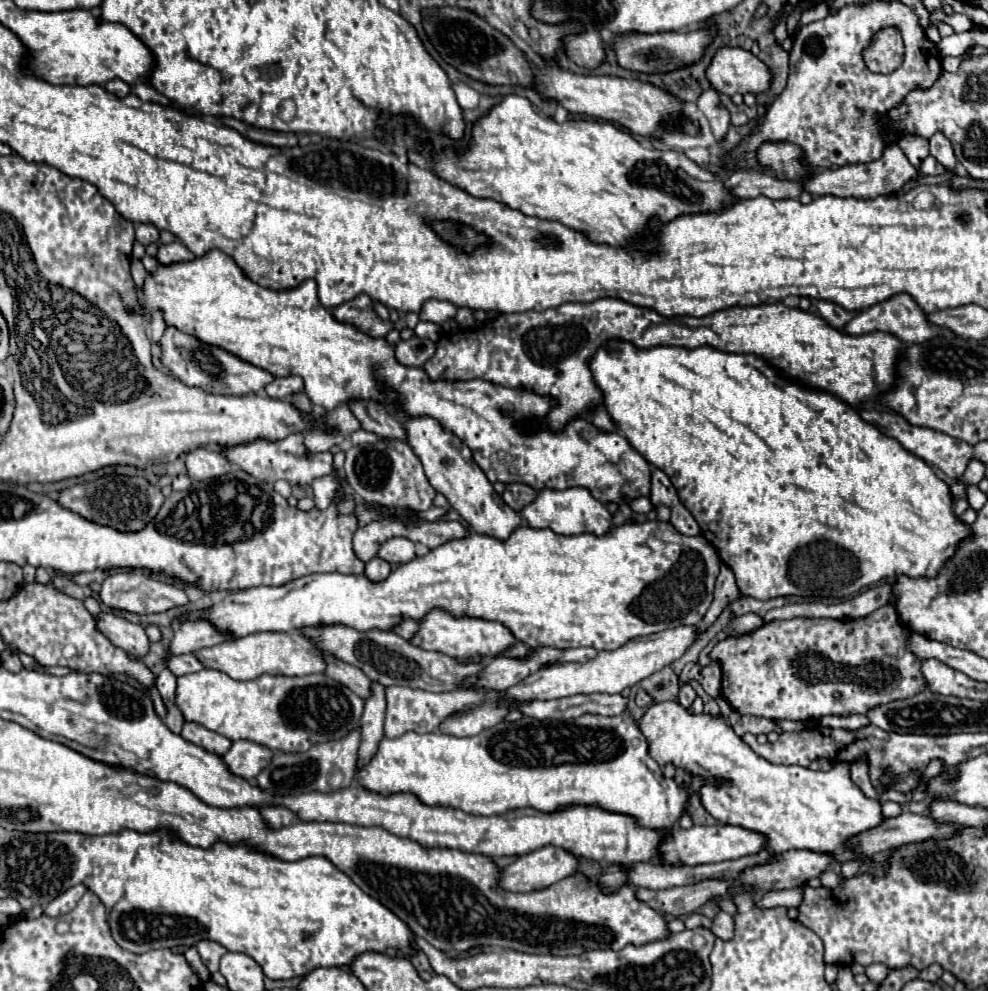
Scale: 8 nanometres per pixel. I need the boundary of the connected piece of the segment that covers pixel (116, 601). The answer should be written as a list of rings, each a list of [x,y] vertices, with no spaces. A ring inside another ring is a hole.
[[[139,571],[109,575],[101,585],[99,597],[111,609],[123,609],[123,611],[129,611],[129,613],[139,613],[139,615],[141,613],[161,613],[161,611],[189,603],[189,597],[185,595],[183,589],[175,587],[173,583],[165,583],[165,581],[159,581],[151,575],[139,573]]]

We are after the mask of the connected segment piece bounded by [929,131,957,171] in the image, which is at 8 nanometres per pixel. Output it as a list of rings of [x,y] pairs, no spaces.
[[[937,131],[937,135],[933,135],[933,139],[929,139],[931,143],[931,155],[941,163],[945,165],[947,169],[955,171],[955,155],[953,155],[953,147],[949,143],[949,139],[945,139],[945,135],[941,135],[941,131]]]

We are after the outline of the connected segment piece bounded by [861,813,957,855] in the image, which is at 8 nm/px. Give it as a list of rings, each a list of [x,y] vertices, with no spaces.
[[[901,813],[899,817],[885,817],[873,831],[861,833],[861,855],[889,851],[903,843],[917,843],[925,839],[945,839],[955,833],[955,825],[937,825],[925,815]]]

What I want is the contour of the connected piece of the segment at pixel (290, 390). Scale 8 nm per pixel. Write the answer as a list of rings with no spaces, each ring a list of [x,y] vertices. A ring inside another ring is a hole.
[[[297,375],[291,377],[277,377],[273,383],[265,387],[265,393],[273,399],[287,399],[297,393],[303,393],[303,379]]]

